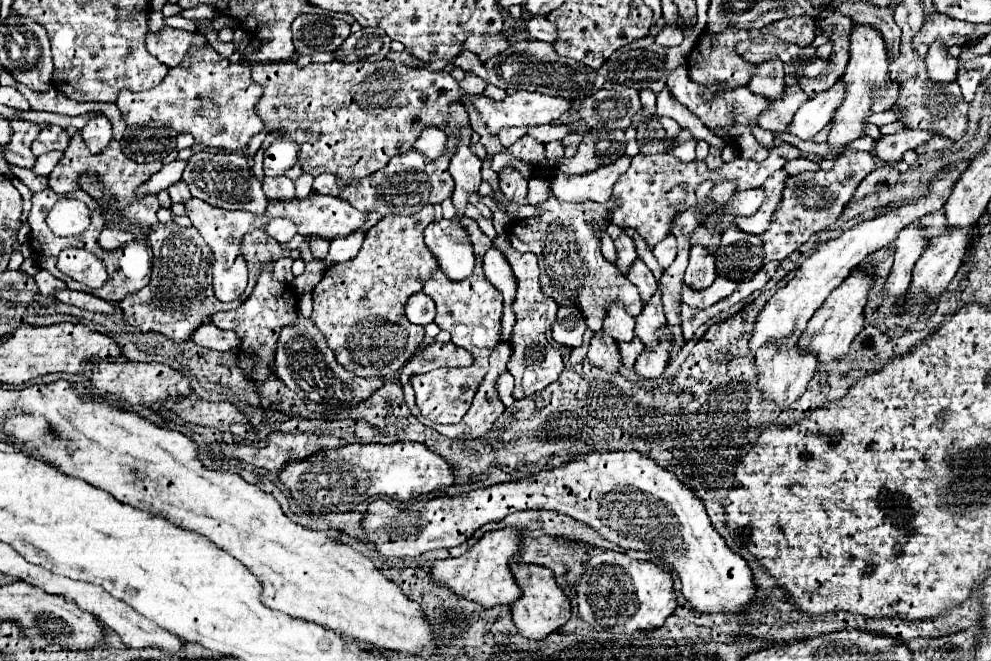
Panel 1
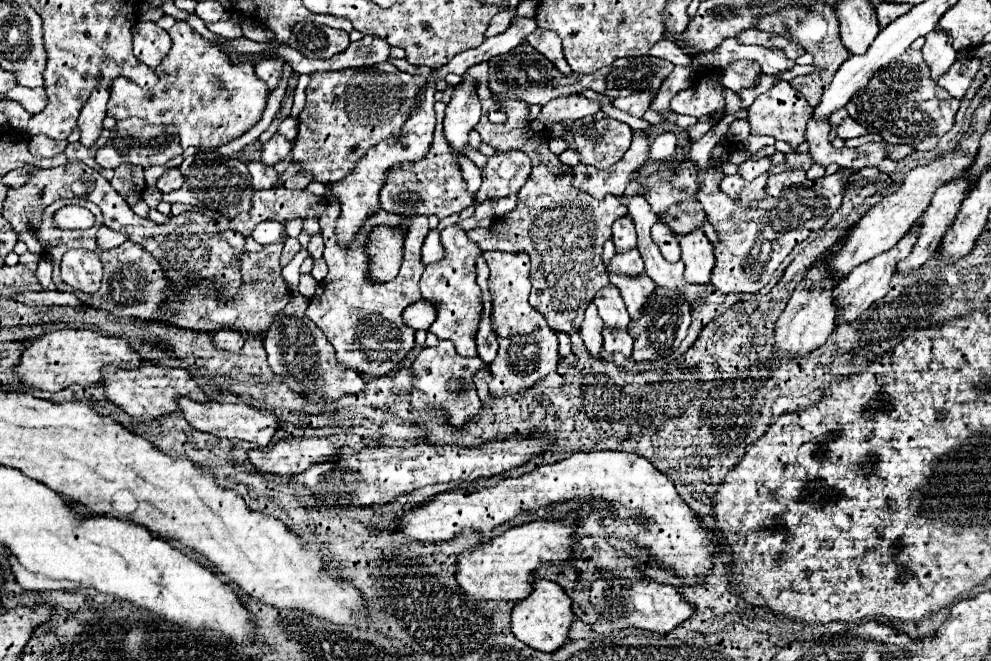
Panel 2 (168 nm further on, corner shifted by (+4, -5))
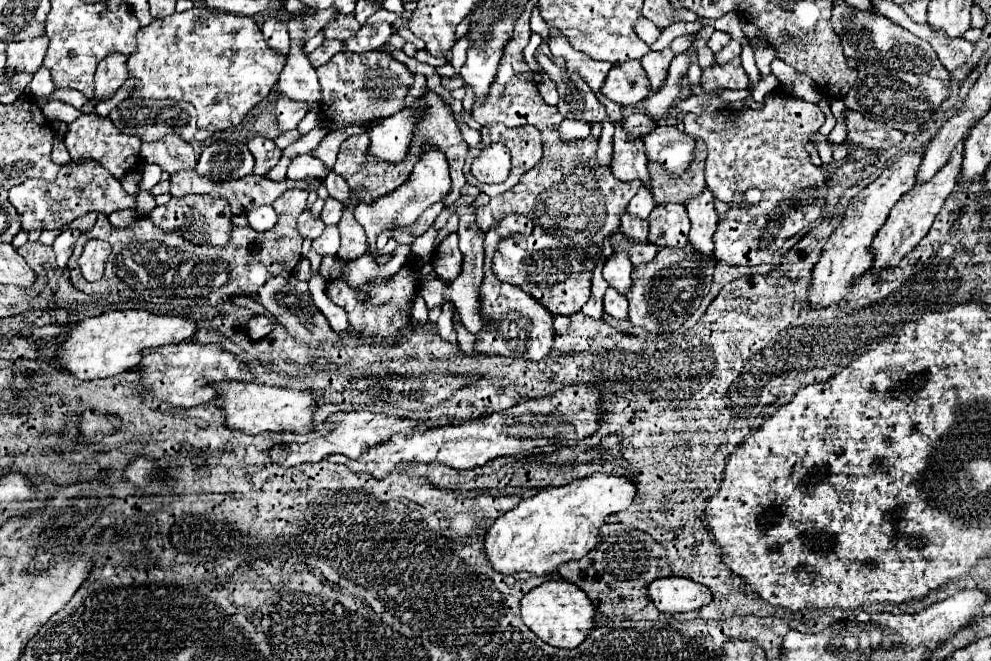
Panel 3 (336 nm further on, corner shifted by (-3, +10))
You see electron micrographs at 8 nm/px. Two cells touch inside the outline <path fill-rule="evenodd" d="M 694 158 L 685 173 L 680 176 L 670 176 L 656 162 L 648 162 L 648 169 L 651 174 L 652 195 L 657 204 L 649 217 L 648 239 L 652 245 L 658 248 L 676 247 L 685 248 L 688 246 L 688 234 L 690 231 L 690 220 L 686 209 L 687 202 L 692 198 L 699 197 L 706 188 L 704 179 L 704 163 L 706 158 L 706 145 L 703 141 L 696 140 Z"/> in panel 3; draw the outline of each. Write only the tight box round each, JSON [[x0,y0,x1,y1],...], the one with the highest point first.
[[648,140,706,205],[648,204,690,248]]

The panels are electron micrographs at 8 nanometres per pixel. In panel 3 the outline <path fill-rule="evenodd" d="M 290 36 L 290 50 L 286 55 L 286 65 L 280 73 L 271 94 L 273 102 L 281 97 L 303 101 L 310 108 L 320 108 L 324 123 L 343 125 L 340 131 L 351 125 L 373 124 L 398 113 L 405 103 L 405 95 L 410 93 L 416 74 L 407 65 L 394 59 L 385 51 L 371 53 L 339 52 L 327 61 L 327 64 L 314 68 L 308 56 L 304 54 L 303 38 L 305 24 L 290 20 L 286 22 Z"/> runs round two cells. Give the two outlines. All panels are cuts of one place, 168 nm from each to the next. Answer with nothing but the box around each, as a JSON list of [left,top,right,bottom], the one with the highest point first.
[[271,20,322,108],[316,51,416,131]]

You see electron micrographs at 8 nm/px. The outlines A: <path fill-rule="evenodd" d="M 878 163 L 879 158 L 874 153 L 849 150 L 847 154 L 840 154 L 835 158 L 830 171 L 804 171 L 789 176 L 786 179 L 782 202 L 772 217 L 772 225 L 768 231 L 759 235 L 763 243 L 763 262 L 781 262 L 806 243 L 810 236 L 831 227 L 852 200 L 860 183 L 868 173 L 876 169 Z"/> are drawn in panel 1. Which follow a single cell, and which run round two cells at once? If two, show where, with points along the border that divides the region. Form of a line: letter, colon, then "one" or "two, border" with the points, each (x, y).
A: one

